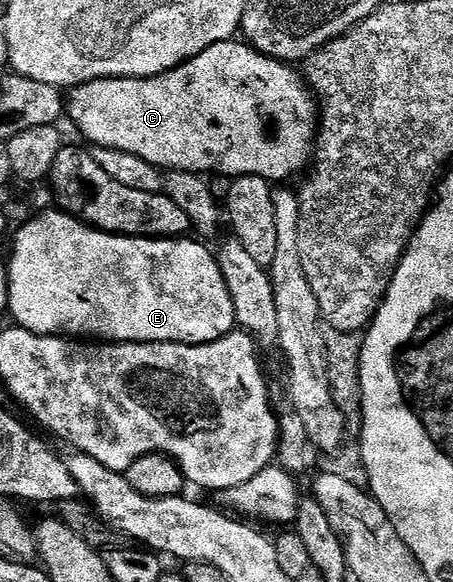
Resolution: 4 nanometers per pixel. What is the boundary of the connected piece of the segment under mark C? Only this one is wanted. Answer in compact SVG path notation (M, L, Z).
M229 41L210 45L198 57L194 57L189 63L168 71L165 75L155 75L149 79L95 79L89 83L83 83L71 88L66 95L66 115L72 123L89 139L89 144L106 149L118 149L122 153L134 153L134 157L142 157L150 165L157 169L170 171L194 171L197 173L215 173L218 175L257 175L269 181L288 181L291 175L296 175L300 170L307 168L310 156L314 151L314 140L318 134L318 107L312 98L305 76L296 72L295 66L281 63L280 60L272 58L271 55L263 55L255 47L247 42Z

